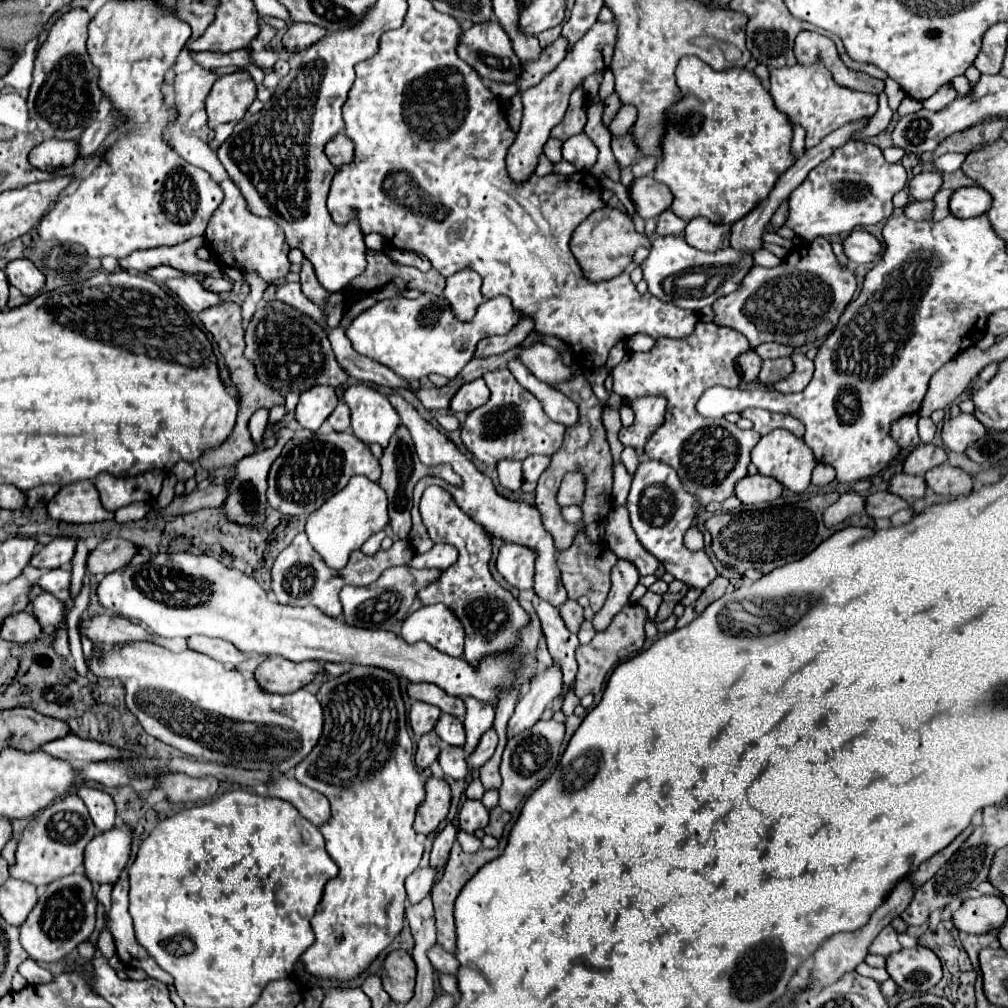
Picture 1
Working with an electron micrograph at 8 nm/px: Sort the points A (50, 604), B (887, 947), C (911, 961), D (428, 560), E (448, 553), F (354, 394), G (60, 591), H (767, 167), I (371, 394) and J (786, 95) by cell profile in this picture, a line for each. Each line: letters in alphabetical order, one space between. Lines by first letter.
A
B
C
D E
F I
G
H
J

